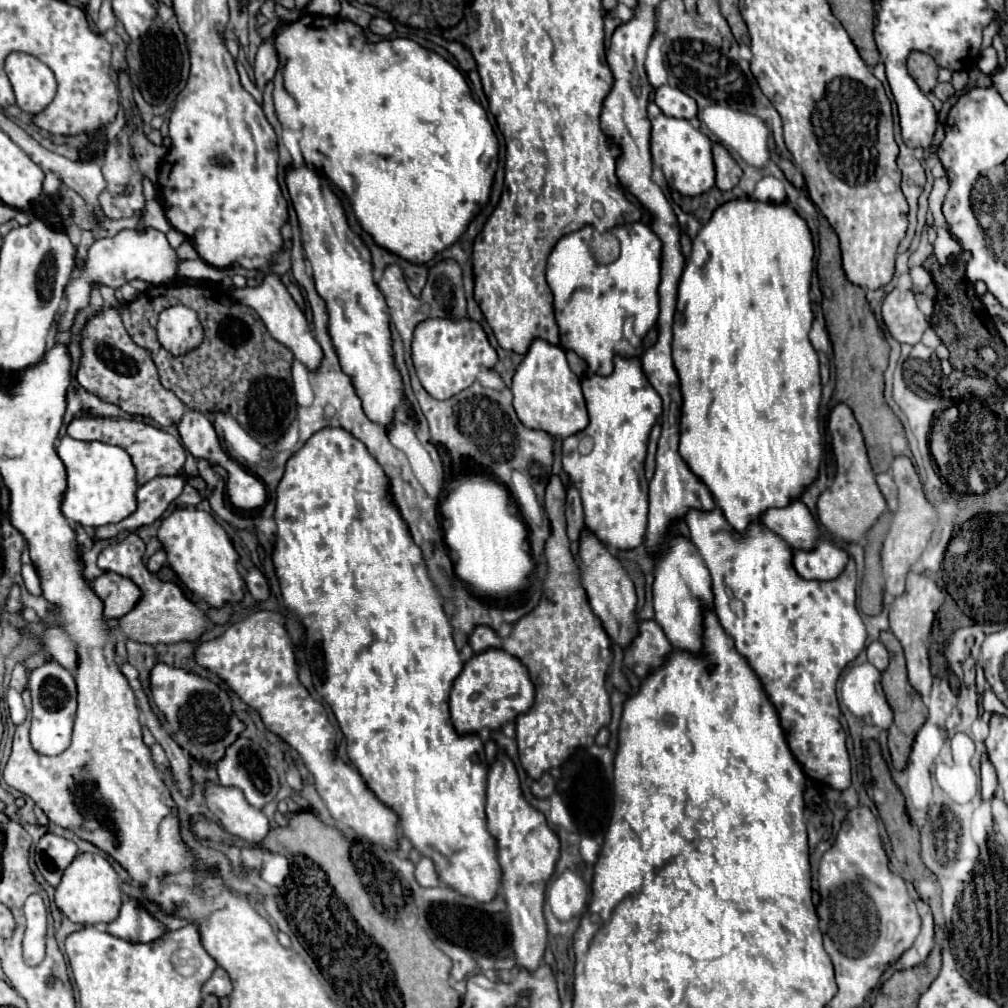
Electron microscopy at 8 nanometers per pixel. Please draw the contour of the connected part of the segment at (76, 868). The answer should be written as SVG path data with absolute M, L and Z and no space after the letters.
M78 854L56 888L56 906L66 918L78 924L112 922L122 906L122 890L112 864L100 854Z

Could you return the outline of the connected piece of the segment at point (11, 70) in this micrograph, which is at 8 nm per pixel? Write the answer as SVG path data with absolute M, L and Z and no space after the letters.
M12 52L4 62L4 70L10 78L16 104L22 112L32 116L40 114L54 100L56 78L52 70L38 58L22 52Z

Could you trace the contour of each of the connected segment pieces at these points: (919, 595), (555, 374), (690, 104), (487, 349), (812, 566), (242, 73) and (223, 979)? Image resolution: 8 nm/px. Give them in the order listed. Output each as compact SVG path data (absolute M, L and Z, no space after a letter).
M910 572L906 578L906 592L902 596L898 596L890 608L890 630L894 632L894 636L900 640L902 648L904 648L906 666L908 666L908 682L920 696L928 696L930 686L932 686L926 640L930 636L934 616L936 616L938 608L942 606L942 602L944 602L944 594L930 578L926 578L924 574Z
M534 340L522 364L516 368L512 378L514 410L522 424L530 430L542 430L550 436L568 438L588 426L588 412L580 380L572 374L566 354L560 346Z
M660 86L656 90L654 102L670 118L686 118L686 120L690 120L698 112L696 102L688 94L682 94L682 90L672 88L672 86Z
M430 318L416 326L412 342L412 360L424 390L436 400L446 400L466 390L482 370L494 368L498 356L496 350L490 346L482 326L472 322L470 318L464 318L460 322Z
M820 540L812 552L794 550L794 568L802 578L834 580L848 564L848 554L832 542Z
M236 59L236 68L240 77L241 84L249 91L249 93L255 98L255 100L261 105L262 92L256 87L256 85L250 80L244 66Z
M216 968L212 972L212 976L206 980L206 984L202 986L202 992L204 994L214 994L218 998L222 996L228 996L232 990L232 982L230 982L230 976L224 968Z

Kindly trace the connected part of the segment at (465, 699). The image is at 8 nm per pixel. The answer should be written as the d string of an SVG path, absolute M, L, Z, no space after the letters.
M490 648L468 660L450 694L450 714L460 736L478 734L482 728L492 732L500 730L506 722L514 722L520 714L528 712L532 704L534 686L528 678L528 670L522 666L522 662L518 662L518 658L496 648Z

